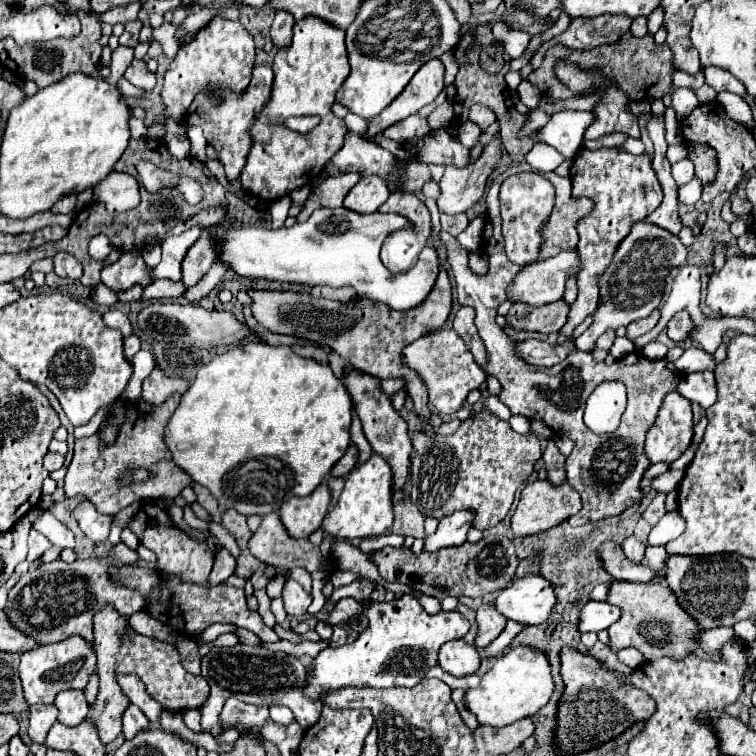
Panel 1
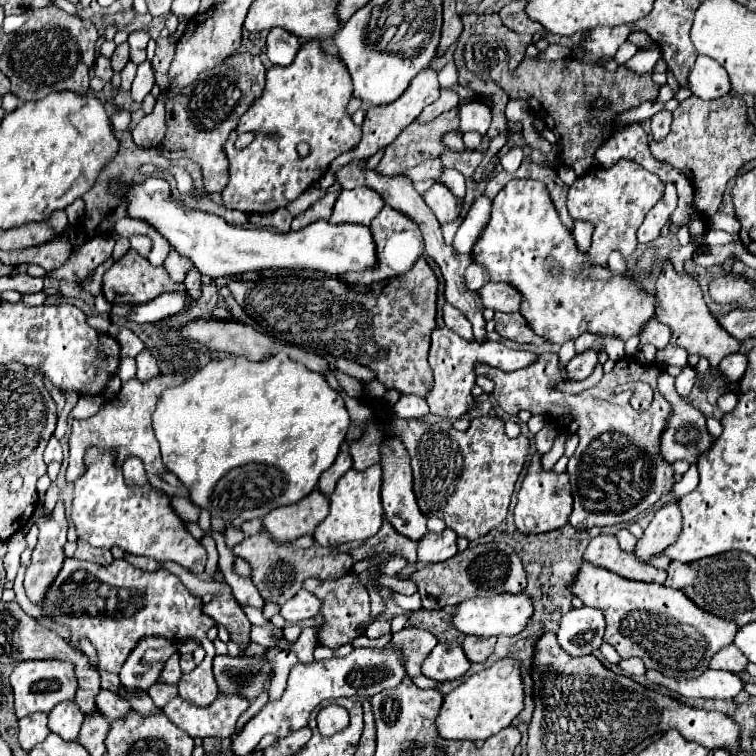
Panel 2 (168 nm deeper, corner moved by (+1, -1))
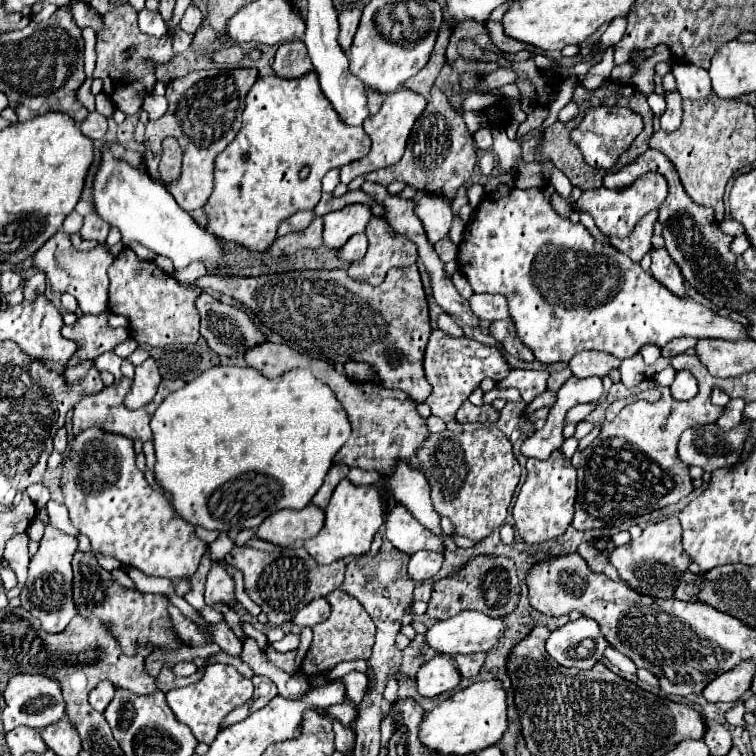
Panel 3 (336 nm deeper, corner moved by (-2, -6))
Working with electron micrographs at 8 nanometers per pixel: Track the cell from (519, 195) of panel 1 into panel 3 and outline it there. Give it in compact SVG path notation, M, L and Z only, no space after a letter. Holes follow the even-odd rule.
M502 184L496 192L486 194L466 226L458 252L458 268L472 284L472 290L506 296L516 334L530 346L536 360L544 364L568 362L582 350L604 350L618 358L628 358L646 344L664 346L678 336L724 340L750 338L750 324L722 318L690 298L676 298L626 254L620 254L610 244L596 242L582 224L560 218L538 188L520 190Z

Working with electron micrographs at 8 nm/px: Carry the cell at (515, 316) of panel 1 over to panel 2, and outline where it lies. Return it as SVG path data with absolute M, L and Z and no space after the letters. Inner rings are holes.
M495 313L495 331L503 339L513 339L517 343L531 343L531 345L543 345L545 339L537 337L529 327L527 321L521 317L521 313Z

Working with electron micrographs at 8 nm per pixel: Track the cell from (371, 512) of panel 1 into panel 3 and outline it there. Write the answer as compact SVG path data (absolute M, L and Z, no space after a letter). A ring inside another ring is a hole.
M342 480L332 498L330 504L324 508L326 512L326 522L324 528L310 540L306 540L306 550L308 554L320 562L320 564L332 564L338 558L346 556L360 556L370 550L372 538L378 532L378 528L384 524L384 496L382 490L376 484L366 484L366 486L354 486L350 480Z

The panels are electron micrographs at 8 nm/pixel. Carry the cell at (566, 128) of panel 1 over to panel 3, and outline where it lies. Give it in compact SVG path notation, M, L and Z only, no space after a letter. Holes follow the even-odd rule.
M652 93L647 97L649 107L655 117L661 117L666 110L666 102L662 95Z

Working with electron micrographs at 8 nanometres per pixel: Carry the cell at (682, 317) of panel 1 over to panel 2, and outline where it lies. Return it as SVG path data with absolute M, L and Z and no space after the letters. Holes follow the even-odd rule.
M665 261L663 271L661 271L655 287L657 287L657 315L659 315L659 321L673 329L671 343L687 349L687 353L695 353L699 357L705 357L713 369L721 363L723 357L739 351L741 343L735 337L727 335L727 331L709 313L709 309L703 301L701 287L695 279L677 275L671 261Z

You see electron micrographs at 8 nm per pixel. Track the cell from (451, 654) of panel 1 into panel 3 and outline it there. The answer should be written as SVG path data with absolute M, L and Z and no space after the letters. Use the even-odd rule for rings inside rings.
M436 654L432 660L424 662L416 672L418 692L422 696L438 696L446 690L454 690L460 684L460 672L456 668L454 656L450 654Z

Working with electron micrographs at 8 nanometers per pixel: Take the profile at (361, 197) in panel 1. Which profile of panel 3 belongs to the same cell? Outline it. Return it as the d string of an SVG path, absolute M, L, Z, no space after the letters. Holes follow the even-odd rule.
M348 204L342 210L324 216L324 246L338 248L350 236L364 232L372 218L372 210L364 204Z

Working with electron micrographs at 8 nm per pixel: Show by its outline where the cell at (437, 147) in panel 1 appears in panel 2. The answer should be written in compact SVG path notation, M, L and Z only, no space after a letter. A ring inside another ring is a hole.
M433 159L433 161L425 161L423 165L417 165L413 169L407 169L405 175L411 179L411 181L423 181L423 179L437 179L441 175L443 167L441 167L441 161Z

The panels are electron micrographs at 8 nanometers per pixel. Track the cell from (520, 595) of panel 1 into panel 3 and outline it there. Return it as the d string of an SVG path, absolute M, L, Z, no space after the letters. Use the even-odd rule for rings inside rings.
M462 610L456 616L448 620L436 622L432 628L426 632L428 646L434 648L438 654L472 654L472 652L488 652L504 634L504 618L492 618L476 610Z

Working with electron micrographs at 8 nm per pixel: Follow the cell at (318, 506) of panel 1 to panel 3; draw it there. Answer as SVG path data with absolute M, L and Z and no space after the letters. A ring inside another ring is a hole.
M308 504L304 510L278 510L256 530L256 536L280 546L314 538L324 524L324 510Z

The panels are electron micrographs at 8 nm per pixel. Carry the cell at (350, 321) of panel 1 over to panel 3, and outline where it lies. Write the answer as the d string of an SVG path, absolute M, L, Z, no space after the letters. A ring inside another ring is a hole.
M418 266L408 268L392 268L386 274L384 284L380 286L368 286L364 282L356 282L348 278L344 270L302 270L302 272L282 272L282 274L268 274L258 278L222 278L218 276L202 276L190 284L182 286L198 286L202 290L216 290L220 294L226 294L244 306L248 306L258 320L262 322L264 330L270 334L270 342L280 342L290 346L296 352L308 354L310 358L320 358L326 362L368 362L374 368L378 368L378 374L386 388L402 390L412 400L424 402L432 390L430 382L424 374L424 350L428 344L428 338L432 334L430 326L430 314L428 314L428 300L424 294L424 286L420 280Z

